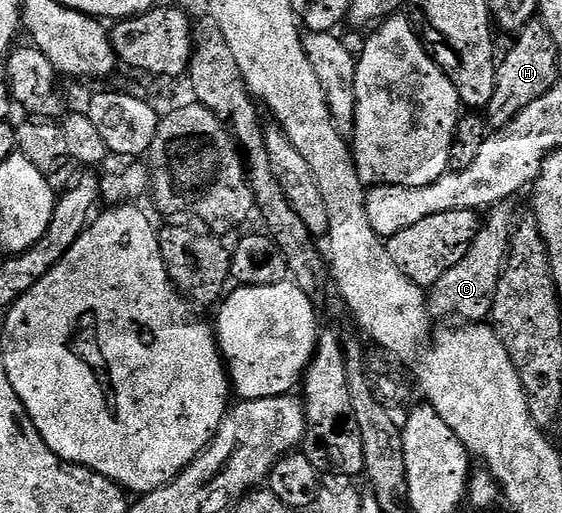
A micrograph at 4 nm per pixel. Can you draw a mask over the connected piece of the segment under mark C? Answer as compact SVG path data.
M501 203L487 210L466 255L432 286L430 305L435 312L437 309L440 313L453 313L454 316L461 317L459 320L464 323L480 323L491 314L492 300L508 258L509 241L514 228L510 206L511 204Z

